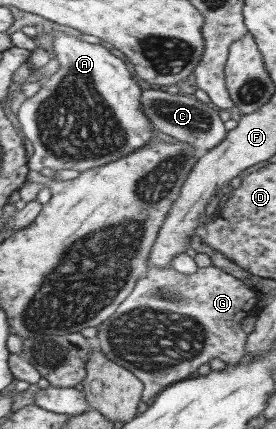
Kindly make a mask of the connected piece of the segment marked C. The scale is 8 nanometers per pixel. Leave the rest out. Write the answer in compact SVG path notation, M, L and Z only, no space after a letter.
M151 87L142 90L139 103L145 115L150 117L150 123L154 123L158 131L177 140L188 142L198 151L206 152L215 148L226 137L227 131L224 128L224 121L218 114L218 109L193 96L182 93L170 95L165 88Z

